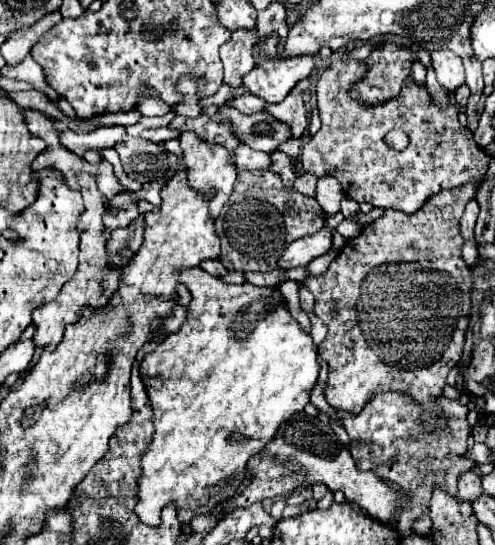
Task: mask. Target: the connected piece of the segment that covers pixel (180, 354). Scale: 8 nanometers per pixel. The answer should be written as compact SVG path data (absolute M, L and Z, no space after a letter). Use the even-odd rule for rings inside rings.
M199 266L185 270L185 274L181 272L181 284L185 284L193 296L187 306L187 320L179 332L171 334L143 358L139 370L155 412L155 436L141 460L143 472L139 476L139 502L135 506L141 522L149 526L161 522L161 508L167 502L177 504L181 524L189 522L193 512L213 508L213 500L207 500L199 490L227 478L239 482L245 476L247 460L273 438L279 424L305 408L321 368L311 332L305 332L291 316L277 288L253 286L249 282L231 286L203 272ZM233 432L241 432L247 440L229 442L227 438Z

